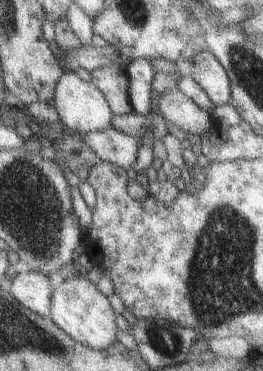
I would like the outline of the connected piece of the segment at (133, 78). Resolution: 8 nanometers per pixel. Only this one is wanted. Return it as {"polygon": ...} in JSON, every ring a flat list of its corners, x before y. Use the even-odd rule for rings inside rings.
{"polygon":[[139,57,131,60,125,68,128,82,128,97,130,107,138,115,146,115,150,112,150,87,154,77,154,70,150,66,150,60]]}

